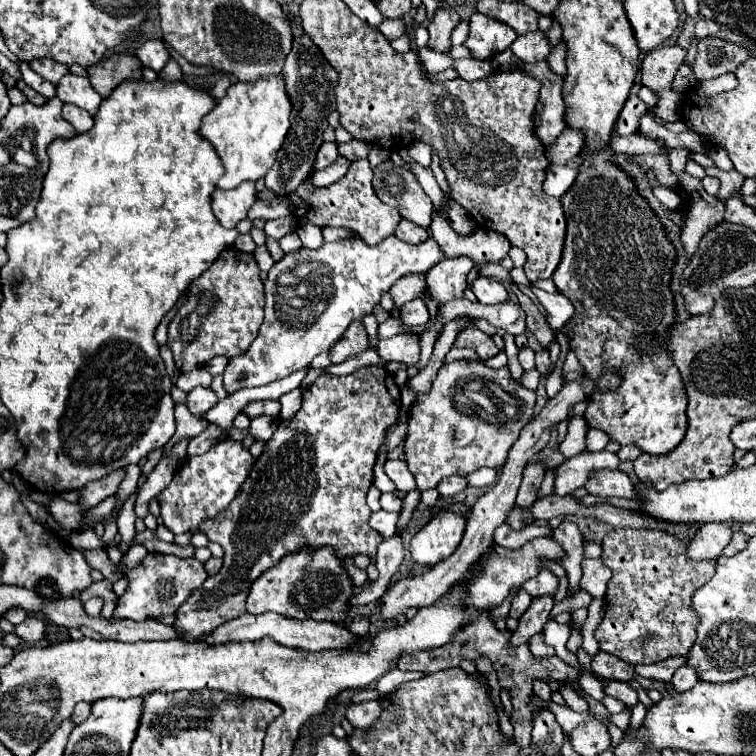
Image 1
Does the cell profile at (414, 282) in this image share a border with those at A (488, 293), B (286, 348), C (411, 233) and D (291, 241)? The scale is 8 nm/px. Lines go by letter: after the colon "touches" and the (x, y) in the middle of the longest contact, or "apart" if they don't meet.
A: apart
B: touches (405, 276)
C: apart
D: apart

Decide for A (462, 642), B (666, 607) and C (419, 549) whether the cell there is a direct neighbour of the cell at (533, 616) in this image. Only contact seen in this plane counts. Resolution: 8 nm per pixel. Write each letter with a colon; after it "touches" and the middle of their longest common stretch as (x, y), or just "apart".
A: touches (513, 645)
B: apart
C: apart

